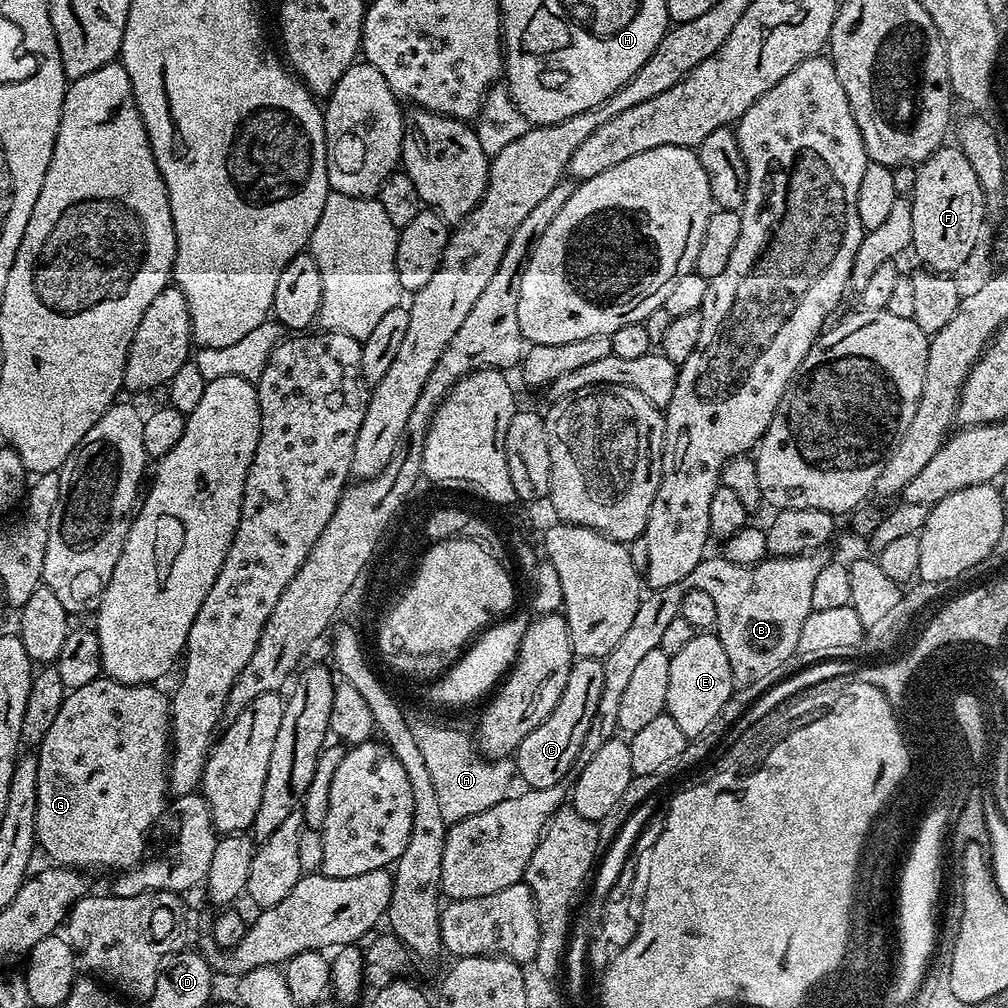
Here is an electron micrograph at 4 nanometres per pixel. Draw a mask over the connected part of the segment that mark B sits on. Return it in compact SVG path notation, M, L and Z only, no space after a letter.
M817 550L809 552L803 556L777 556L775 558L765 558L757 564L735 564L725 560L723 555L709 555L701 560L682 582L674 582L674 586L666 586L649 591L641 599L638 606L638 614L634 614L634 622L626 630L626 635L618 641L618 646L610 650L610 654L604 657L604 669L602 670L602 694L598 694L598 706L594 709L594 718L590 718L590 730L586 730L586 738L582 738L582 748L576 758L576 768L586 766L594 754L598 754L601 746L606 746L608 740L613 739L618 732L618 702L622 690L626 690L626 685L632 677L637 663L647 654L654 650L662 642L662 633L666 630L666 625L674 622L674 618L680 615L680 599L687 592L701 592L710 594L714 598L714 610L716 611L716 622L714 634L723 642L724 647L730 650L732 661L730 670L732 671L732 683L737 689L745 690L751 684L760 684L763 680L771 681L776 671L787 662L791 656L797 655L796 647L798 638L802 634L802 625L806 623L806 618L812 612L810 598L814 594L814 578L818 578L822 566L826 566L830 556L827 551Z

